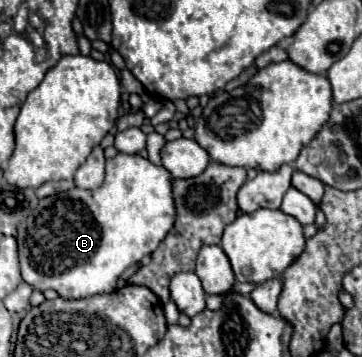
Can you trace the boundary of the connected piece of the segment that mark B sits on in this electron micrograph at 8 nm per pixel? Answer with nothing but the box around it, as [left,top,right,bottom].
[16,155,176,299]

